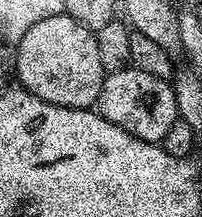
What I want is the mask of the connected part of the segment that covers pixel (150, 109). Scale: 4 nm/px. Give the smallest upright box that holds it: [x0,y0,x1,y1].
[97,66,180,144]

